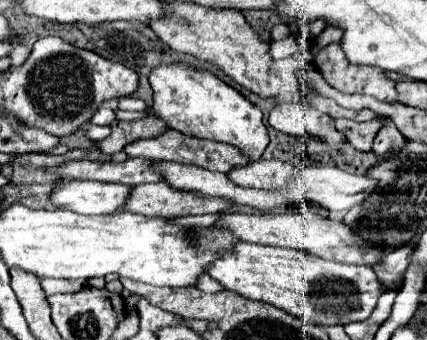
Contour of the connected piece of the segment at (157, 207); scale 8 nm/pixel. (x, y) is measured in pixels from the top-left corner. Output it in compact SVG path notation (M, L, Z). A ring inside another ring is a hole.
M154 182L130 188L124 212L136 212L146 218L176 218L188 214L218 214L230 206L230 202L220 198L200 198L190 192L172 190L164 182Z

